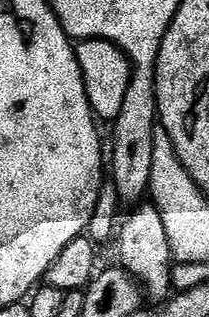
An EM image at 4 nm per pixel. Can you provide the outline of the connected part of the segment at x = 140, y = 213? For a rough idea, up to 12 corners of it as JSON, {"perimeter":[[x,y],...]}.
{"perimeter":[[141,203],[119,221],[119,267],[149,301],[173,291],[162,214]]}

